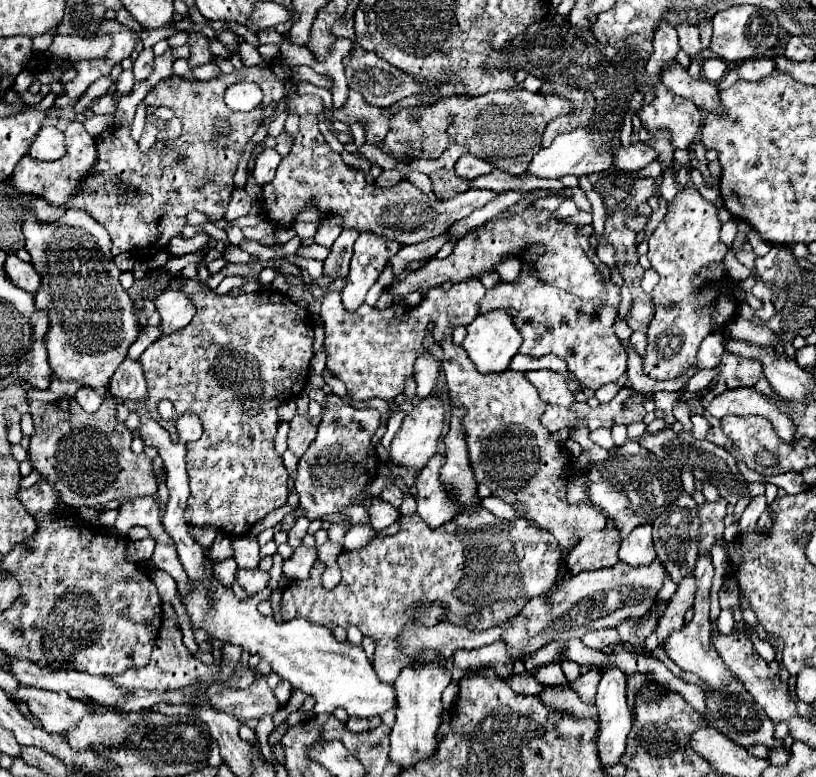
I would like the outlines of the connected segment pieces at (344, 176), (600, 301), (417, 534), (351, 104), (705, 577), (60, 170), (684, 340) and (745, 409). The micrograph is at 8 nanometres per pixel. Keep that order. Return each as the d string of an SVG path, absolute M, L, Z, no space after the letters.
M301 116L301 128L299 134L293 140L291 152L281 160L275 178L263 186L263 198L261 198L261 210L265 218L271 220L273 226L293 226L295 222L313 222L313 224L321 224L329 214L337 214L341 218L341 228L353 228L359 234L363 232L373 232L385 240L397 240L401 246L411 246L411 244L419 244L425 242L429 238L435 238L439 234L443 234L453 222L469 216L475 208L485 206L489 200L493 200L497 194L491 190L483 190L483 188L469 188L463 194L457 194L451 200L437 200L427 196L421 188L413 186L407 180L401 180L397 186L393 188L375 188L373 184L369 184L363 176L361 170L353 170L349 168L341 156L337 152L333 152L329 148L329 144L325 142L323 134L317 128L317 116Z
M523 264L521 274L513 284L501 282L487 290L485 300L481 300L481 312L497 308L507 310L517 330L523 334L523 344L519 348L521 354L535 358L555 354L565 360L569 372L583 388L597 390L607 382L615 382L627 370L627 352L613 330L619 304L621 292L611 280L605 284L605 292L601 292L597 300L581 300L565 290L549 288L549 284L541 282L529 264Z
M473 504L465 508L463 512L459 512L453 522L447 522L435 530L429 530L429 526L425 526L417 514L415 516L400 515L398 520L401 522L399 534L375 536L367 546L359 550L343 550L339 554L337 564L343 572L343 578L333 590L323 588L321 574L325 570L325 564L317 560L311 568L311 576L307 580L293 580L283 590L283 596L281 596L283 618L301 616L325 628L335 628L335 626L347 628L349 624L355 624L365 636L371 636L376 642L372 664L379 680L395 682L395 678L399 676L403 668L423 664L425 660L433 662L441 658L439 650L423 650L423 652L417 652L417 656L407 656L403 650L403 644L401 644L403 630L409 626L421 626L415 616L415 608L419 604L441 602L443 608L447 610L443 620L457 626L467 626L467 616L473 612L479 612L481 622L477 630L487 630L491 626L497 626L517 616L529 598L545 592L557 578L557 568L561 562L563 550L557 546L557 540L553 538L553 534L537 528L537 524L525 518L507 522L493 516L483 506Z
M349 90L349 98L341 108L333 108L331 110L331 118L345 122L345 124L361 124L365 130L365 138L369 146L379 146L385 138L385 134L389 132L391 126L391 118L393 116L385 116L387 108L381 106L371 106L365 102L365 98L355 92Z
M699 554L697 564L695 564L695 578L697 578L697 596L695 596L693 620L689 624L685 624L681 630L671 632L667 636L667 640L661 644L661 648L679 668L695 672L713 690L729 686L733 680L741 684L739 676L721 660L721 656L717 656L717 652L713 652L713 648L709 644L709 624L711 624L709 622L709 590L711 590L711 582L713 582L713 564L711 564L709 554Z
M71 122L65 128L65 144L67 144L65 156L55 162L39 162L29 156L21 158L15 172L11 174L13 186L25 194L37 194L37 196L41 194L51 204L59 204L59 206L67 204L75 196L79 184L93 172L97 164L97 146L95 146L95 138L85 130L81 122Z
M687 186L679 192L677 200L673 200L665 218L649 238L647 258L661 280L651 292L657 312L647 330L647 356L643 366L645 374L655 380L675 380L691 368L697 368L697 350L705 336L735 318L737 302L725 278L711 278L699 288L693 284L699 270L721 264L729 250L719 240L719 230L721 222L717 218L717 208L703 200L695 188Z
M733 388L717 394L711 404L705 406L715 418L725 416L761 416L767 418L779 438L787 444L795 444L797 426L793 420L767 396L759 394L755 388Z

